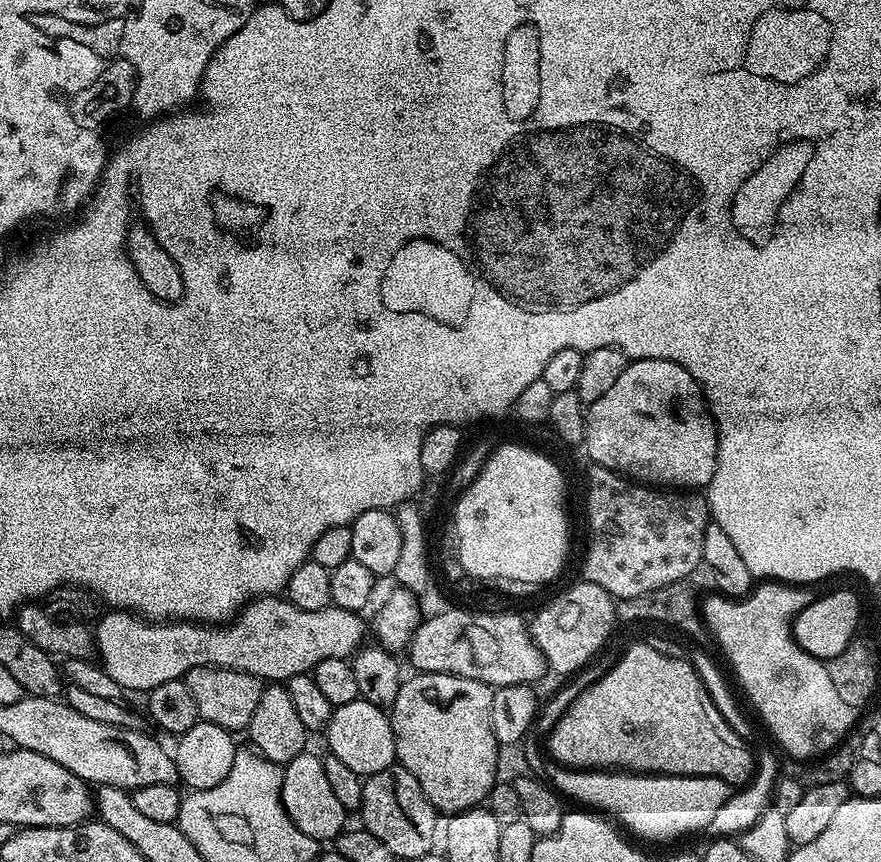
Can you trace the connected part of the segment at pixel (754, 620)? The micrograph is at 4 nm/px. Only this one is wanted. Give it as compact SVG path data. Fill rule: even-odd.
M764 582L761 586L753 587L752 591L748 593L747 596L743 598L725 598L720 594L712 594L712 597L708 601L703 601L702 604L702 619L706 625L707 631L709 633L713 632L716 635L716 640L720 643L720 648L722 651L728 655L728 660L732 663L732 668L736 671L736 676L740 679L740 684L744 687L744 692L746 695L752 699L752 704L755 711L764 720L764 728L767 731L772 731L776 735L776 740L789 752L792 756L812 756L808 758L816 758L821 754L827 754L848 735L849 732L853 731L854 725L852 724L858 716L857 709L851 708L846 702L842 702L842 697L838 694L838 689L834 686L834 681L830 679L830 674L828 673L828 666L825 661L820 660L817 656L811 656L806 650L802 650L802 646L798 646L798 642L792 636L792 622L796 619L796 616L803 608L810 606L810 602L815 600L818 592L815 587L812 586L793 586L788 582Z

